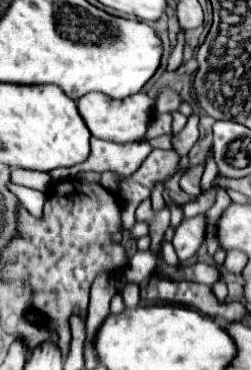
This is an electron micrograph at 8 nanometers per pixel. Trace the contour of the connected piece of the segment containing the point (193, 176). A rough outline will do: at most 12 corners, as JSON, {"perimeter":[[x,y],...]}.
{"perimeter":[[191,166],[181,176],[181,190],[199,196],[205,166]]}

